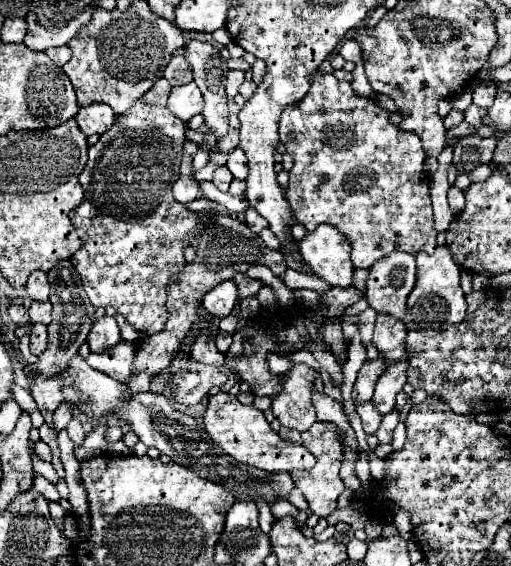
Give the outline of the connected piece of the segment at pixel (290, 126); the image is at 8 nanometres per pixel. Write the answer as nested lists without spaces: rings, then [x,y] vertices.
[[[310,73],[310,89],[302,101],[286,107],[278,121],[280,141],[286,151],[294,157],[290,171],[288,203],[294,217],[308,229],[314,231],[320,223],[334,225],[352,245],[352,265],[356,269],[372,267],[378,259],[392,251],[404,253],[434,253],[436,229],[430,205],[428,183],[430,177],[424,171],[426,153],[416,135],[396,131],[396,125],[388,121],[388,111],[378,107],[370,97],[356,95],[348,81],[336,79],[332,73]]]

